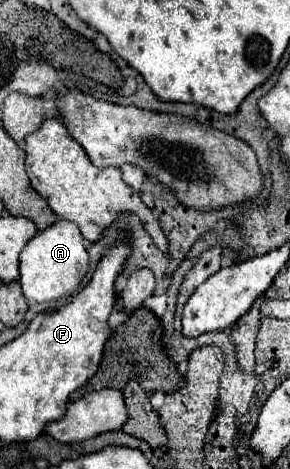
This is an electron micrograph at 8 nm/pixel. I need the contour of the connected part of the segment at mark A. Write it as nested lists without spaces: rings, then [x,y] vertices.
[[[56,221],[54,225],[46,227],[46,231],[38,231],[30,243],[22,249],[20,255],[20,285],[22,293],[28,301],[46,303],[70,295],[82,281],[88,271],[88,253],[86,241],[80,229],[72,221]]]

